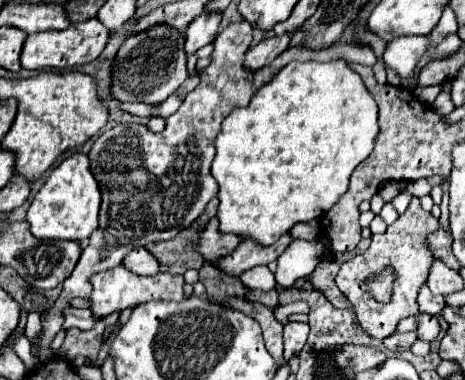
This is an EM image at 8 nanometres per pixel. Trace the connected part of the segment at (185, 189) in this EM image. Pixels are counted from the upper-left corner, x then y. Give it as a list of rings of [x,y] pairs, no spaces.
[[[245,20],[243,22],[237,22],[237,24],[229,24],[227,28],[223,28],[223,32],[219,32],[219,36],[213,42],[213,46],[215,46],[215,50],[211,54],[213,62],[201,72],[199,86],[185,96],[181,108],[167,118],[167,126],[165,126],[163,132],[151,134],[147,130],[147,126],[141,126],[141,124],[121,124],[121,126],[115,126],[111,130],[105,130],[97,138],[97,142],[93,144],[93,148],[89,152],[91,172],[95,174],[95,180],[99,182],[101,198],[103,198],[103,202],[101,202],[101,214],[99,214],[99,228],[89,236],[89,246],[81,252],[79,262],[77,262],[73,274],[63,282],[63,292],[61,292],[59,300],[43,314],[43,334],[39,336],[39,350],[43,350],[43,354],[39,356],[39,360],[45,362],[47,358],[51,358],[49,344],[53,340],[53,336],[63,326],[63,320],[59,318],[59,310],[63,310],[63,306],[69,306],[69,298],[71,296],[87,298],[87,294],[91,292],[91,284],[89,284],[91,274],[97,274],[101,270],[109,270],[113,266],[119,266],[121,260],[123,260],[123,256],[129,254],[131,250],[139,248],[139,246],[145,246],[149,242],[159,242],[159,240],[171,240],[171,238],[175,238],[177,236],[177,212],[179,212],[179,232],[181,232],[181,230],[185,230],[205,210],[207,202],[211,198],[215,198],[215,194],[217,194],[217,182],[215,182],[215,178],[209,172],[211,162],[213,162],[213,156],[215,156],[215,144],[213,144],[213,140],[219,134],[221,122],[231,114],[233,108],[247,106],[251,102],[251,98],[255,96],[255,92],[261,86],[265,86],[267,82],[271,82],[271,78],[275,76],[275,72],[279,72],[289,62],[305,62],[310,60],[329,62],[339,58],[349,60],[349,62],[357,62],[357,64],[363,64],[363,66],[373,66],[377,62],[375,52],[371,48],[367,48],[367,46],[335,44],[325,49],[309,49],[303,46],[297,46],[285,50],[271,66],[265,66],[263,70],[251,74],[251,72],[243,70],[243,58],[245,58],[245,52],[249,48],[249,44],[251,44],[251,34],[253,34],[253,28]]]

